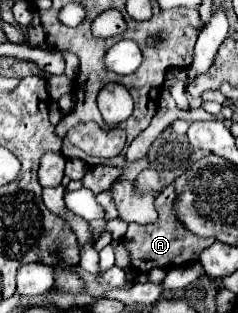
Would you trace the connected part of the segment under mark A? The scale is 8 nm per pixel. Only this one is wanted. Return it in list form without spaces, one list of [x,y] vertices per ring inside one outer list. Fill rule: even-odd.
[[[169,184],[159,198],[155,200],[157,212],[159,212],[159,220],[153,224],[129,224],[129,230],[123,238],[127,250],[131,252],[131,266],[137,272],[149,272],[155,266],[161,268],[175,268],[175,266],[187,266],[187,264],[195,264],[199,260],[199,254],[211,246],[215,240],[213,238],[199,238],[195,234],[191,234],[183,224],[179,224],[175,218],[175,186]]]

